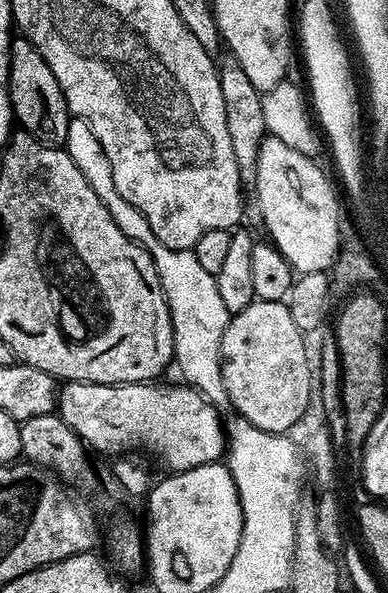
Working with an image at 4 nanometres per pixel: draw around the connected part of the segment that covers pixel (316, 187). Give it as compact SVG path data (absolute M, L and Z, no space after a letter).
M267 135L256 162L256 207L262 212L262 224L270 231L269 239L295 273L326 272L340 252L337 208L339 193L309 156L292 150L280 138Z

